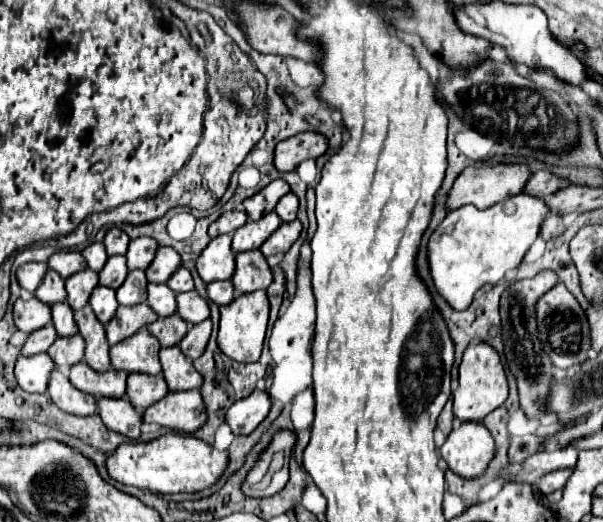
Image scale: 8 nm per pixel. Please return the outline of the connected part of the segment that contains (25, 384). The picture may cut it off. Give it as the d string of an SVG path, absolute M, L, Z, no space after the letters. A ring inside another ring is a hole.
M36 354L36 356L20 356L16 362L16 380L22 390L44 394L48 388L48 376L56 370L54 360L48 354Z

